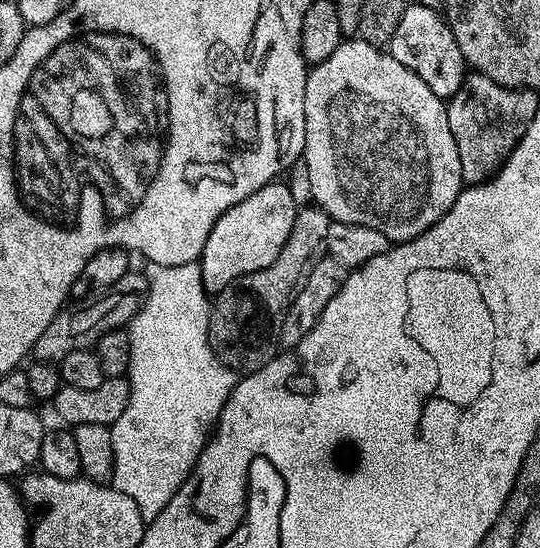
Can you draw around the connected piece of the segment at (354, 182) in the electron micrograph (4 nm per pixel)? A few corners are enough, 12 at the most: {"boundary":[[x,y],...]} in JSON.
{"boundary":[[358,36],[308,69],[312,203],[392,244],[465,189],[447,102]]}

